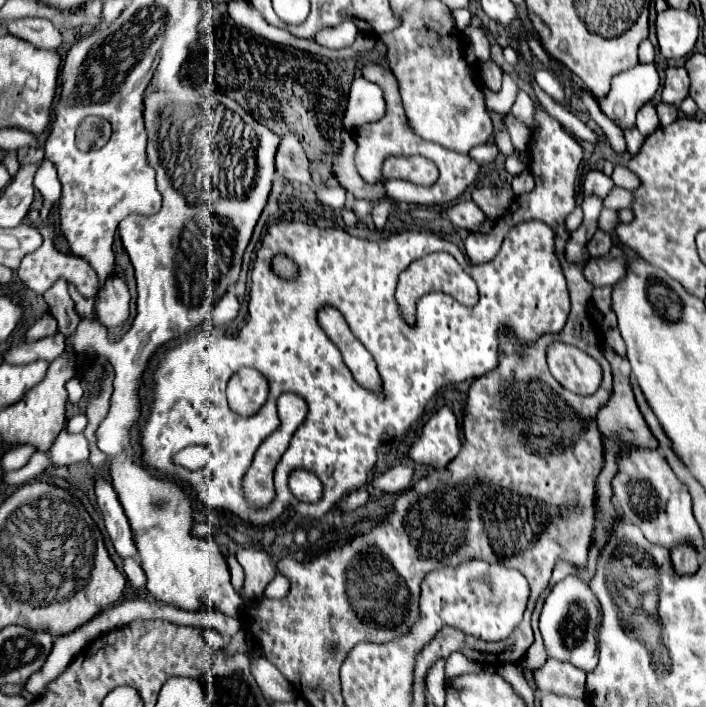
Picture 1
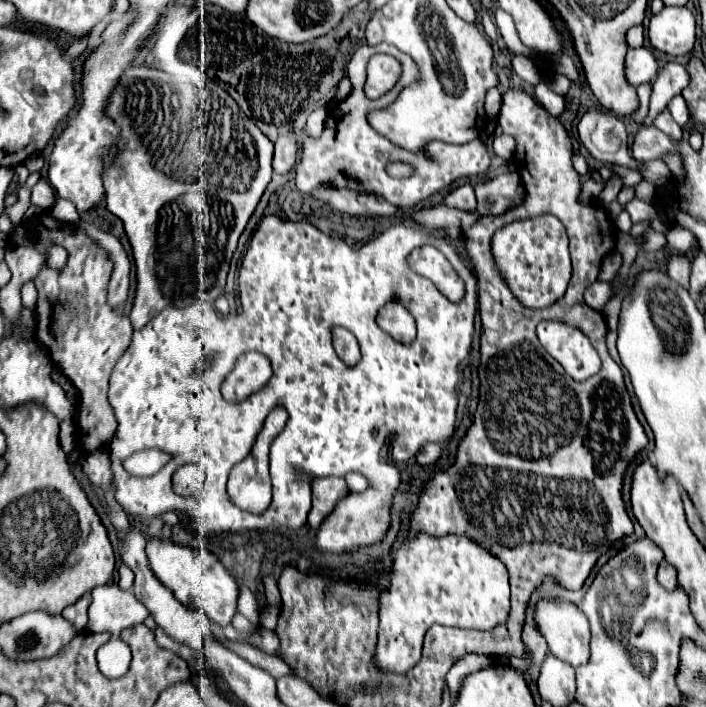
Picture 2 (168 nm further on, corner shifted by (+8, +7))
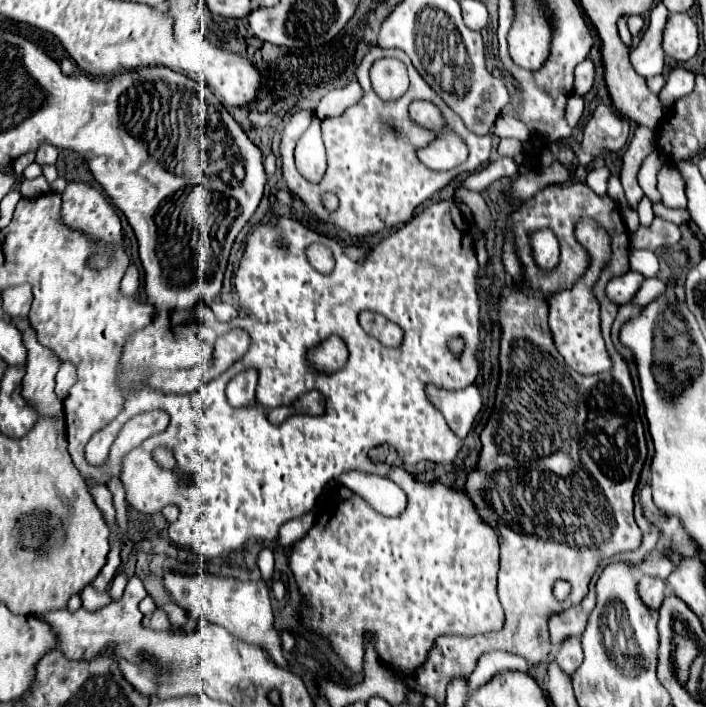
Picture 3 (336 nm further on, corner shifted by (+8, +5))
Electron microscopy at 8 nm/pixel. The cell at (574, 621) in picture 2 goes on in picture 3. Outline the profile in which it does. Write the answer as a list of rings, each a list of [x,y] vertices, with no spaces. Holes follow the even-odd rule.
[[[566,637],[564,639],[564,643],[560,647],[560,653],[556,657],[556,663],[568,675],[572,675],[576,671],[576,667],[580,667],[580,663],[582,663],[582,647],[580,647],[578,637]]]

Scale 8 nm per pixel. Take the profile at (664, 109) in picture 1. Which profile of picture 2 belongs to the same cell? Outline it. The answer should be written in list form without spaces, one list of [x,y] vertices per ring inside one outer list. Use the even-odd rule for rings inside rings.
[[[664,111],[662,115],[658,115],[656,121],[654,121],[654,125],[656,125],[660,131],[664,131],[672,141],[680,141],[682,135],[684,135],[684,131],[678,127],[678,123],[672,119],[672,115],[670,115],[668,111]]]

